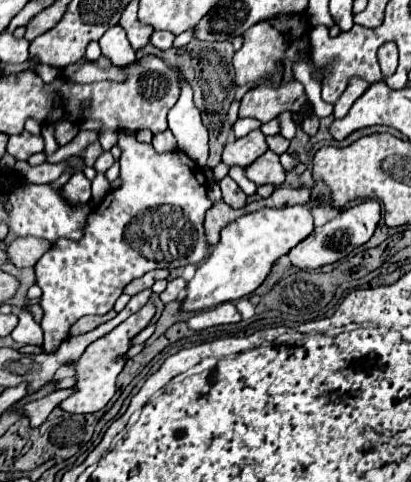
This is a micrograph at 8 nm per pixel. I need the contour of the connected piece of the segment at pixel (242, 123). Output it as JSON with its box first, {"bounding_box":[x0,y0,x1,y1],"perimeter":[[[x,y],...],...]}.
{"bounding_box":[232,118,262,138],"perimeter":[[[238,118],[236,124],[232,126],[232,130],[234,130],[234,136],[240,138],[240,136],[246,136],[246,134],[250,134],[252,130],[260,128],[260,124],[262,124],[262,122],[256,120],[256,118]]]}

